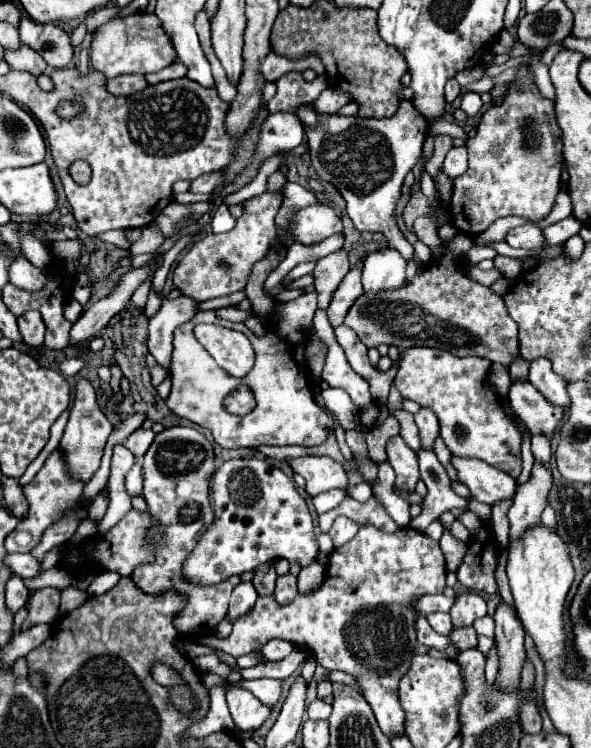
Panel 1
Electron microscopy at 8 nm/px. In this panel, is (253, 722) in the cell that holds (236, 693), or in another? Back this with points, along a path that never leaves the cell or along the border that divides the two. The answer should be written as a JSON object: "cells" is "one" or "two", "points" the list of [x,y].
{"cells":"one","points":[[251,716]]}

